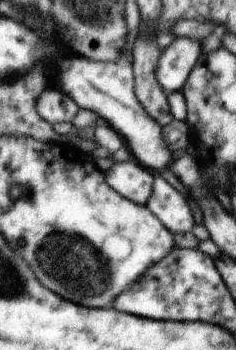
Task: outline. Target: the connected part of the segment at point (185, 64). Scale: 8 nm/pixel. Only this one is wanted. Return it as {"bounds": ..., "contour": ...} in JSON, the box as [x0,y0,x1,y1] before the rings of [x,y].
{"bounds":[154,37,199,94],"contour":[[[175,37],[158,56],[154,75],[159,86],[166,94],[179,91],[184,86],[188,78],[187,74],[191,74],[193,64],[199,62],[199,42],[191,37]]]}

